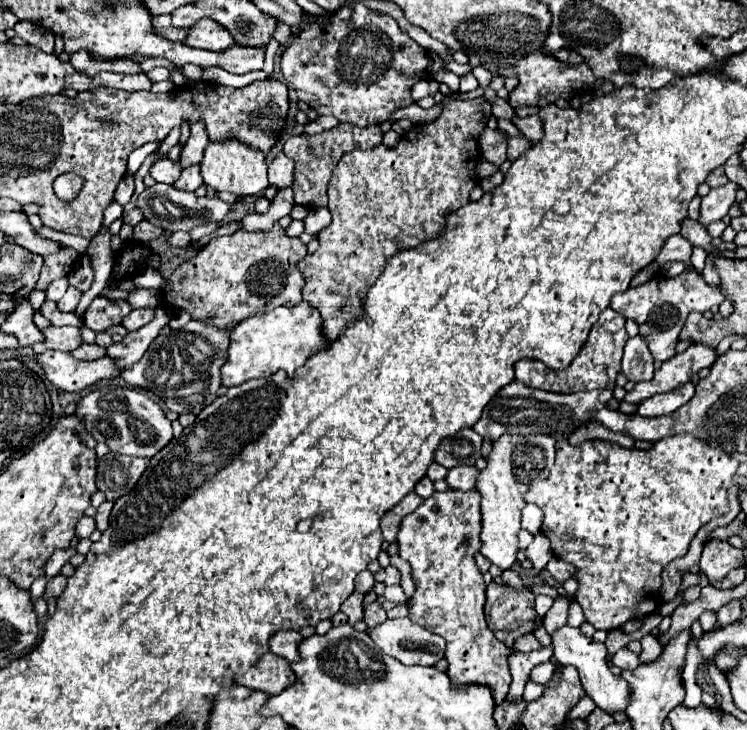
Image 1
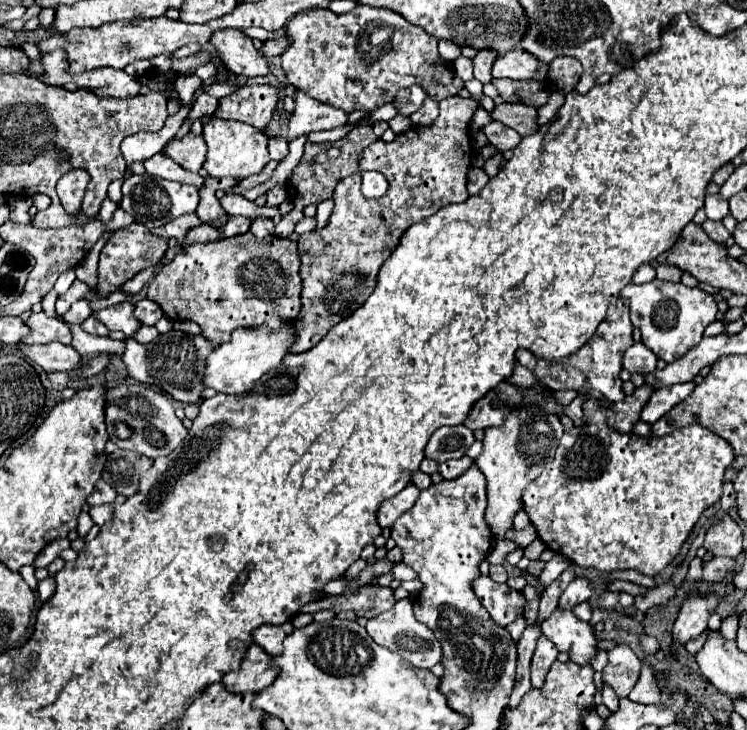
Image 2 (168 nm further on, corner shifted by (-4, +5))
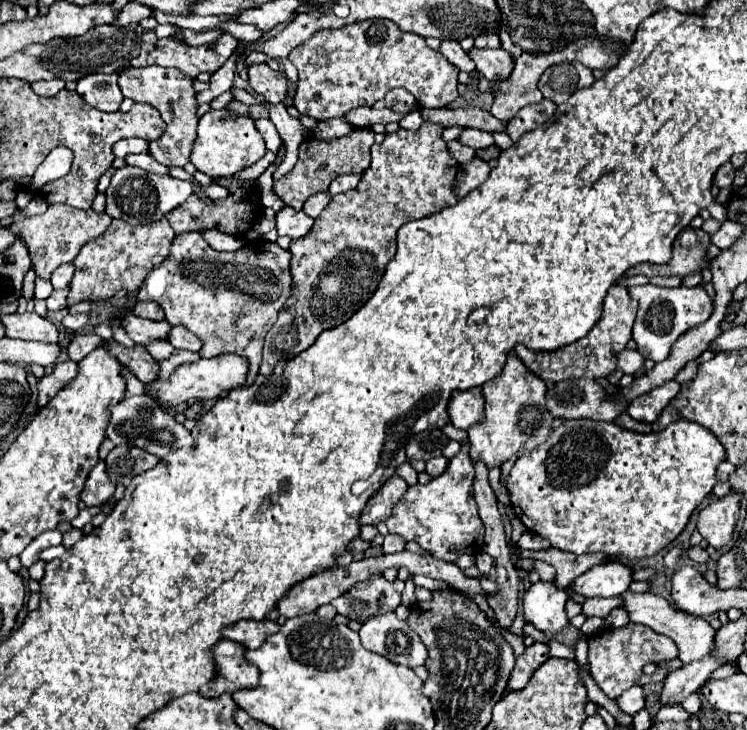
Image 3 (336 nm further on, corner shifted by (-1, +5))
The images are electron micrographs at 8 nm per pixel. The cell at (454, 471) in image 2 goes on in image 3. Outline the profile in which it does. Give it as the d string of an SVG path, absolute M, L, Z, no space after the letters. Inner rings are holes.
M436 457L436 459L430 459L430 461L426 463L426 473L428 473L430 477L438 477L438 475L444 473L446 467L448 467L448 459L446 459L446 457Z

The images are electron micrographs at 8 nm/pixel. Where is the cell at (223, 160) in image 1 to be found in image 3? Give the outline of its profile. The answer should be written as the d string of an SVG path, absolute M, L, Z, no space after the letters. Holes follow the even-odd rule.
M226 109L220 111L208 111L198 121L198 139L192 149L190 161L194 167L202 173L206 173L210 179L218 177L230 177L256 161L260 161L266 155L264 139L260 139L260 133L254 127L254 121L250 117L232 115Z

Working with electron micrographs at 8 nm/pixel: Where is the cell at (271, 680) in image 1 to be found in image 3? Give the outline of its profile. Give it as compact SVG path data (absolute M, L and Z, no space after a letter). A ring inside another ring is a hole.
M222 639L212 647L212 653L216 657L218 677L204 687L200 687L200 693L204 697L220 697L222 693L234 693L240 689L252 689L258 683L258 669L244 659L246 647L236 641Z

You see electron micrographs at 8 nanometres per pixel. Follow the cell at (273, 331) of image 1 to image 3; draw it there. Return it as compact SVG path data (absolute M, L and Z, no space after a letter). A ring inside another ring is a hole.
M216 355L212 359L200 359L196 363L188 363L188 365L180 365L172 377L168 381L152 381L146 387L146 393L154 395L160 401L164 401L170 407L176 407L192 397L202 399L202 401L214 401L218 399L224 391L230 389L238 389L246 383L246 375L248 375L248 359L240 357L240 355Z

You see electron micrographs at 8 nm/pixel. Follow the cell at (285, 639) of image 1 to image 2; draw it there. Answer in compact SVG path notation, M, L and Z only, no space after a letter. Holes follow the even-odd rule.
M263 625L255 629L251 635L259 647L263 647L269 655L279 655L283 649L283 639L285 639L285 629L281 625Z

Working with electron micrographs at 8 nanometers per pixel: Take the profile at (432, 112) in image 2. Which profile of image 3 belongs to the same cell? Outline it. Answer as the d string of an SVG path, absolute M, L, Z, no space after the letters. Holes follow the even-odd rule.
M414 109L414 111L410 111L410 113L400 121L400 127L402 127L402 129L408 129L408 131L418 131L422 123L424 123L424 119L422 119L422 115L420 115L420 109Z

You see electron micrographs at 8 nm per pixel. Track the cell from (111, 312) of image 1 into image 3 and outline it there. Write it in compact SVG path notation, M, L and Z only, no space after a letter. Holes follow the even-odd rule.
M128 313L120 319L120 327L128 333L128 337L138 343L144 345L150 339L158 339L158 337L166 337L170 331L170 325L166 321L150 321L150 319L142 319L136 317L134 313Z

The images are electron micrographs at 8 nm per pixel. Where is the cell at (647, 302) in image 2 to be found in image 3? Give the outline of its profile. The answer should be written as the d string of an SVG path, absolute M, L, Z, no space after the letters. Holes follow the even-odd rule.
M640 285L640 287L628 287L628 293L632 299L638 301L638 315L634 321L632 337L640 349L640 353L646 359L652 361L664 361L670 355L672 345L684 331L698 327L700 323L708 321L712 315L712 299L708 297L706 289L702 285L698 287L676 287L676 289L662 289L654 285Z

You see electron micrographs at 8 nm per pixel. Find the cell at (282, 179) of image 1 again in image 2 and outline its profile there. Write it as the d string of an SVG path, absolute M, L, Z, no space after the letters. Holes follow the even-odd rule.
M269 137L269 155L271 155L271 159L281 161L283 157L287 157L287 153L289 153L289 147L287 147L287 141L283 137Z

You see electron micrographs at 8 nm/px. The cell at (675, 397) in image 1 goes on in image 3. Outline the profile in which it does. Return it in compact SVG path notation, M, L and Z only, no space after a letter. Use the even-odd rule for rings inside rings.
M668 381L662 387L656 387L654 391L638 397L636 401L632 401L632 405L626 409L628 415L636 421L644 421L644 423L654 423L660 413L664 411L664 407L676 397L676 393L680 391L680 383L678 381Z

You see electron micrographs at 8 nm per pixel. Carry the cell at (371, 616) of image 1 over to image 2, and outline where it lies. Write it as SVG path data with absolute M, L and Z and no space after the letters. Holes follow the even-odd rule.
M367 585L355 591L349 597L325 597L321 601L311 603L311 607L305 609L333 609L333 611L355 611L359 617L373 619L383 611L389 611L395 605L393 589L391 587L381 587L381 585Z

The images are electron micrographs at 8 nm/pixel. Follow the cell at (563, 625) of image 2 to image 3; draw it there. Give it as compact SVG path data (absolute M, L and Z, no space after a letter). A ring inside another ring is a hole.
M538 581L524 593L522 609L526 621L530 621L536 629L544 633L560 633L564 627L570 627L570 619L564 609L566 601L566 591L556 589L554 583Z

